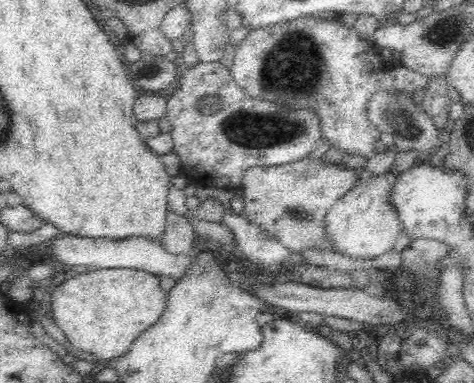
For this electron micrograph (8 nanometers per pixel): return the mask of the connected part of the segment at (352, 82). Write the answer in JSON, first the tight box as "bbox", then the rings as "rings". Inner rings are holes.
{"bbox":[231,16,428,160],"rings":[[[301,16],[298,20],[289,20],[283,23],[278,23],[277,25],[267,26],[264,28],[255,28],[250,34],[235,46],[235,56],[233,60],[233,65],[231,66],[231,77],[234,82],[244,91],[248,96],[260,100],[278,100],[282,102],[282,105],[286,105],[290,108],[300,109],[308,108],[312,112],[316,112],[320,116],[320,122],[322,122],[322,138],[330,148],[336,148],[344,152],[344,154],[358,155],[364,158],[364,160],[369,160],[374,155],[378,153],[375,144],[380,140],[381,132],[376,128],[368,118],[367,108],[368,101],[373,94],[378,91],[392,90],[398,93],[404,93],[410,97],[416,90],[425,90],[428,84],[428,78],[414,72],[412,69],[406,68],[400,64],[391,67],[382,58],[381,54],[377,52],[377,47],[369,40],[362,39],[358,36],[354,28],[347,28],[339,20],[327,21],[323,17],[311,17],[311,16]]]}

